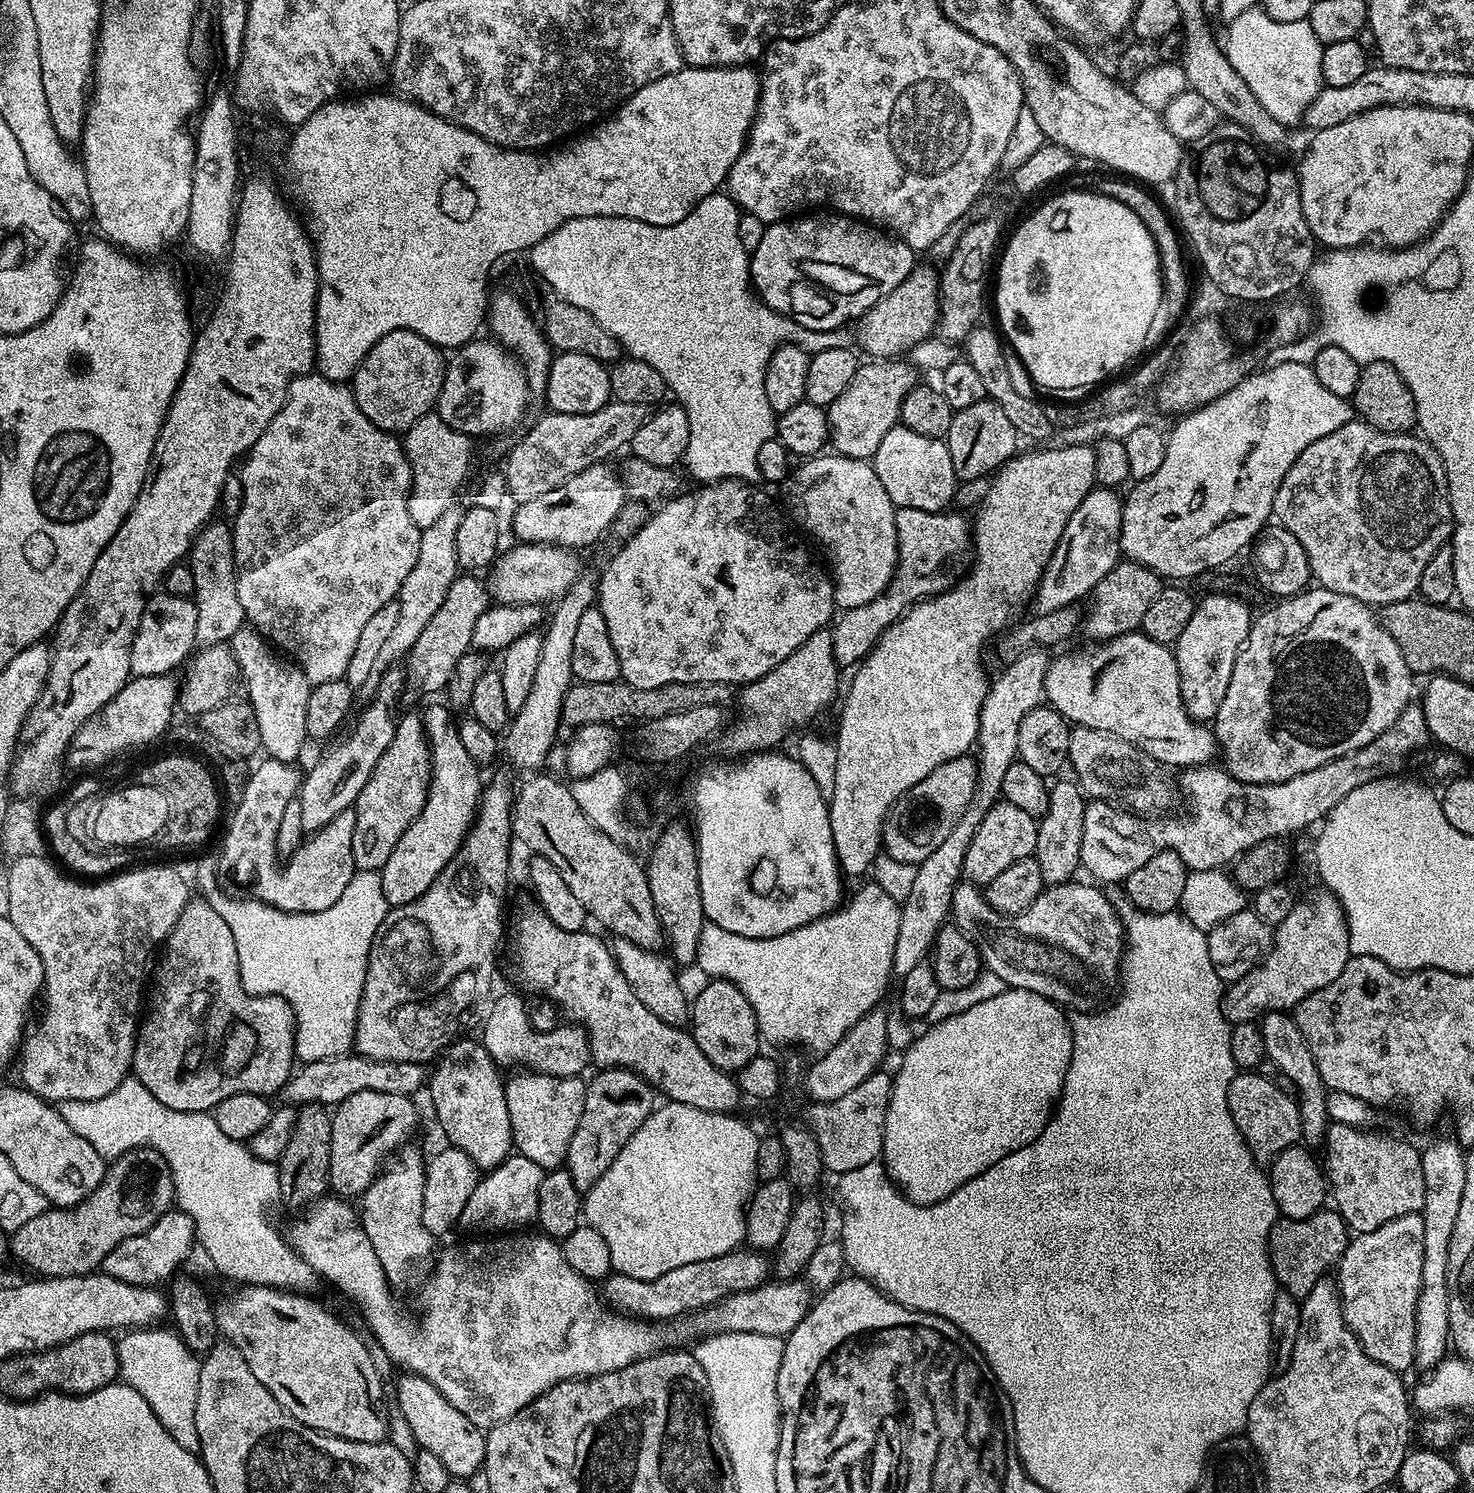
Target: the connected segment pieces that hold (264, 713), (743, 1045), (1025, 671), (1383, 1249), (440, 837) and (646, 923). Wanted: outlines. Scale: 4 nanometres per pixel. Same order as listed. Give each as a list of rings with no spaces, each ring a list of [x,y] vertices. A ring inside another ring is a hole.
[[[251,626],[239,628],[231,638],[230,647],[243,679],[245,681],[248,679],[246,700],[256,712],[261,749],[273,760],[298,761],[300,751],[308,740],[306,730],[306,702],[310,691],[308,679],[295,663],[277,655],[273,645],[267,643]]]
[[[715,978],[707,983],[697,994],[696,1000],[694,996],[691,1001],[690,1031],[694,1042],[698,1042],[698,1050],[702,1050],[702,1054],[706,1054],[714,1066],[723,1072],[736,1074],[761,1051],[762,1037],[756,1025],[754,1010],[750,1002],[746,1002],[746,994],[742,994],[736,984]]]
[[[1045,649],[1022,653],[1020,658],[1003,667],[1004,671],[989,685],[986,698],[983,700],[979,714],[979,734],[977,736],[978,752],[977,777],[972,799],[962,810],[954,830],[942,841],[942,846],[930,854],[921,864],[915,865],[912,885],[908,888],[908,897],[902,900],[900,921],[898,922],[898,942],[894,942],[894,958],[892,959],[892,976],[899,978],[910,974],[914,966],[918,966],[931,953],[936,941],[936,933],[949,919],[952,911],[952,895],[956,885],[961,883],[966,862],[966,850],[970,850],[970,842],[974,838],[976,828],[982,824],[982,818],[990,812],[1001,799],[1003,775],[1006,774],[1013,761],[1017,759],[1018,731],[1022,719],[1030,710],[1037,708],[1043,701],[1046,670],[1050,656]]]
[[[1411,1212],[1378,1230],[1353,1235],[1340,1258],[1338,1291],[1344,1322],[1374,1362],[1401,1374],[1414,1364],[1414,1326],[1422,1286],[1423,1218]]]
[[[447,703],[432,704],[422,712],[424,737],[428,740],[432,781],[428,784],[428,797],[414,822],[398,838],[398,846],[386,858],[386,866],[379,873],[382,878],[382,894],[386,894],[389,906],[397,908],[418,898],[442,874],[444,867],[454,858],[454,854],[468,837],[472,822],[476,819],[476,809],[480,807],[481,769],[466,754],[462,746],[460,729],[452,724],[453,713]]]
[[[528,774],[524,781],[520,784],[520,792],[515,793],[514,807],[512,810],[512,835],[517,841],[520,840],[529,849],[529,853],[547,858],[550,862],[554,862],[554,870],[558,870],[558,874],[562,874],[563,880],[566,881],[566,886],[570,886],[570,890],[576,897],[578,902],[582,902],[582,906],[587,910],[589,917],[593,921],[597,920],[602,927],[608,932],[613,932],[613,937],[629,940],[634,942],[640,948],[651,948],[653,950],[659,949],[662,944],[662,933],[660,930],[660,923],[658,922],[658,914],[654,914],[654,898],[650,898],[650,886],[648,885],[648,874],[643,863],[640,864],[627,851],[629,850],[625,845],[619,844],[614,838],[610,838],[606,834],[602,834],[602,830],[598,830],[598,826],[594,826],[594,822],[590,822],[590,818],[586,818],[586,814],[582,814],[582,810],[578,806],[578,802],[574,802],[574,794],[571,787],[567,783],[563,784],[560,780],[555,780],[552,776],[536,776],[540,774]]]

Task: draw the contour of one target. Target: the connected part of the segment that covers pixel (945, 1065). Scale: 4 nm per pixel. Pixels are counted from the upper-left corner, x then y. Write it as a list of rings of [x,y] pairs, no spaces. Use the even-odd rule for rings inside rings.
[[[1008,988],[1000,990],[997,996],[988,996],[985,1000],[969,1003],[962,1014],[954,1014],[954,1018],[946,1018],[942,1022],[925,1027],[925,1032],[913,1042],[900,1064],[900,1069],[894,1072],[892,1093],[886,1110],[886,1126],[884,1127],[884,1160],[883,1171],[889,1180],[896,1185],[905,1200],[913,1204],[937,1204],[942,1202],[954,1190],[958,1190],[966,1182],[970,1182],[978,1174],[982,1174],[994,1162],[1002,1162],[1006,1154],[1014,1154],[1014,1150],[1022,1150],[1022,1146],[1030,1146],[1042,1134],[1048,1119],[1060,1098],[1060,1091],[1072,1061],[1072,1026],[1065,1009],[1053,1000],[1048,1000],[1042,994],[1034,994],[1030,990]]]

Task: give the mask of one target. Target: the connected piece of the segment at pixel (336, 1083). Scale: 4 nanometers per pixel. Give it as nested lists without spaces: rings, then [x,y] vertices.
[[[345,1054],[334,1058],[318,1058],[301,1063],[292,1072],[288,1081],[284,1084],[282,1096],[288,1100],[292,1106],[303,1106],[305,1104],[323,1104],[325,1106],[335,1106],[350,1098],[350,1094],[358,1094],[358,1090],[378,1090],[382,1094],[402,1094],[412,1096],[416,1091],[421,1091],[426,1080],[425,1069],[419,1064],[399,1064],[393,1060],[367,1060],[365,1056],[359,1054]]]

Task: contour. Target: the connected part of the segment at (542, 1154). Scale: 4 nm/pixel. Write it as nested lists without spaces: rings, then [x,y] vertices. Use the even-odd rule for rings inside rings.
[[[527,1070],[517,1073],[517,1076],[509,1075],[504,1086],[515,1151],[546,1170],[561,1167],[568,1158],[570,1138],[578,1130],[578,1118],[582,1118],[585,1081],[580,1076],[547,1076]]]

